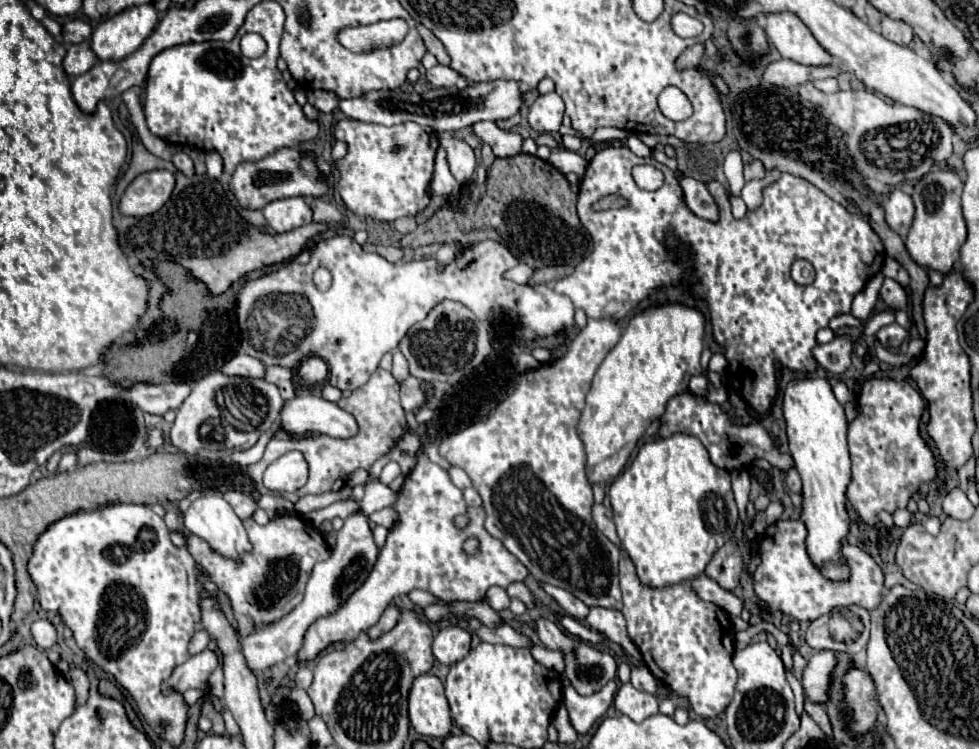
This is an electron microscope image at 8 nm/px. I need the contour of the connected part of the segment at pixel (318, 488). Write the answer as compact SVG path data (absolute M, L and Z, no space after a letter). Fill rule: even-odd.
M377 368L371 374L371 378L369 378L369 382L365 386L353 390L349 398L341 400L341 408L351 412L357 418L357 424L359 424L359 432L351 440L335 440L331 436L322 434L309 435L303 438L273 436L269 440L263 458L259 462L247 466L247 474L255 482L255 486L257 486L257 490L261 494L271 494L261 482L261 476L263 476L265 468L273 460L277 460L279 456L283 456L283 454L287 454L291 450L301 450L305 454L307 464L309 464L309 480L297 492L297 496L301 498L305 494L331 492L337 482L345 482L347 476L351 472L355 472L357 468L369 470L375 464L375 460L379 460L383 454L387 454L399 442L399 438L405 434L405 414L403 414L403 408L399 404L399 382L391 376L391 372L385 372L383 368Z

